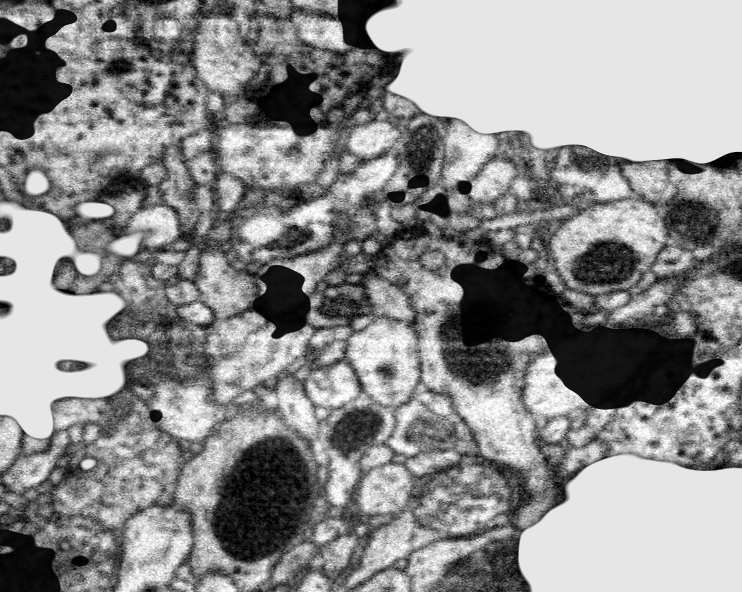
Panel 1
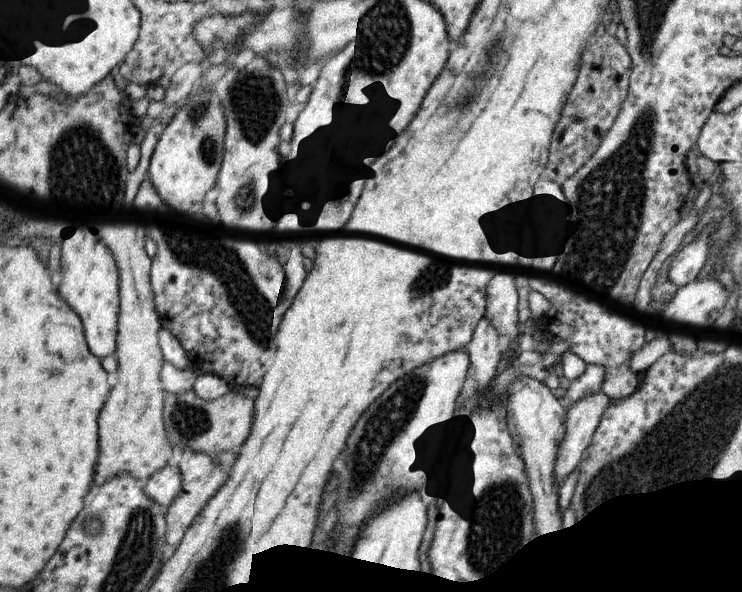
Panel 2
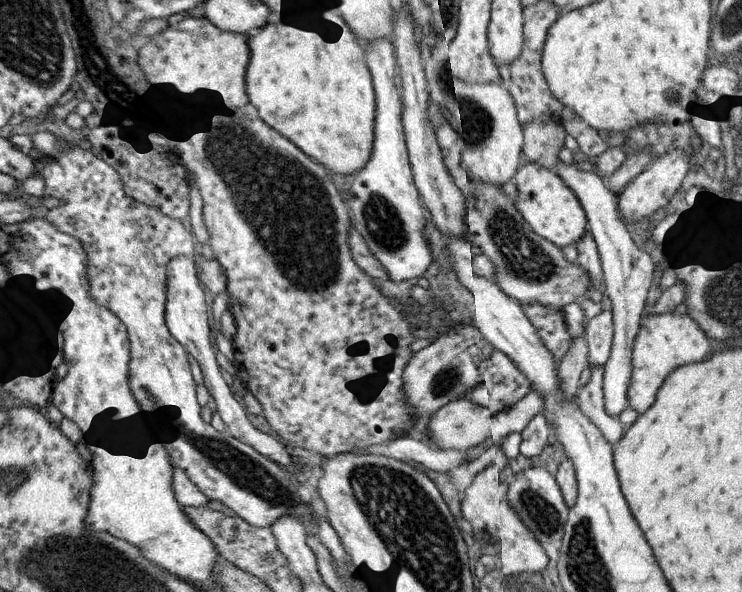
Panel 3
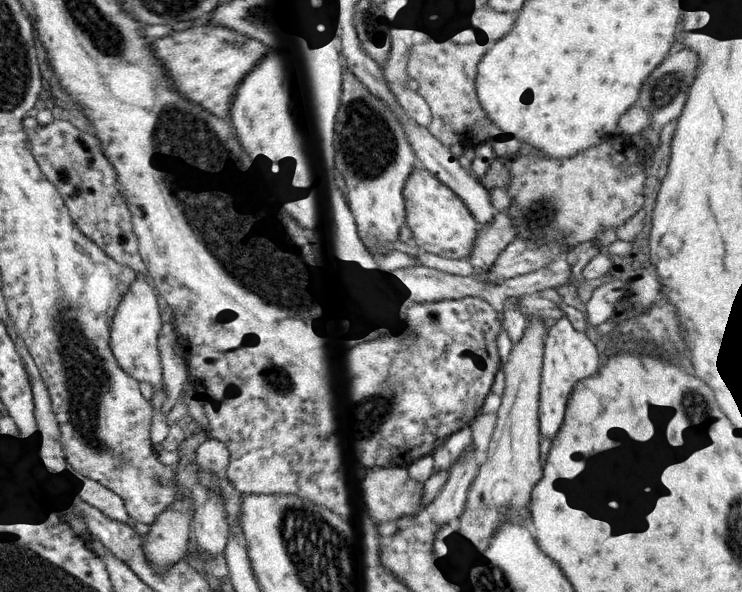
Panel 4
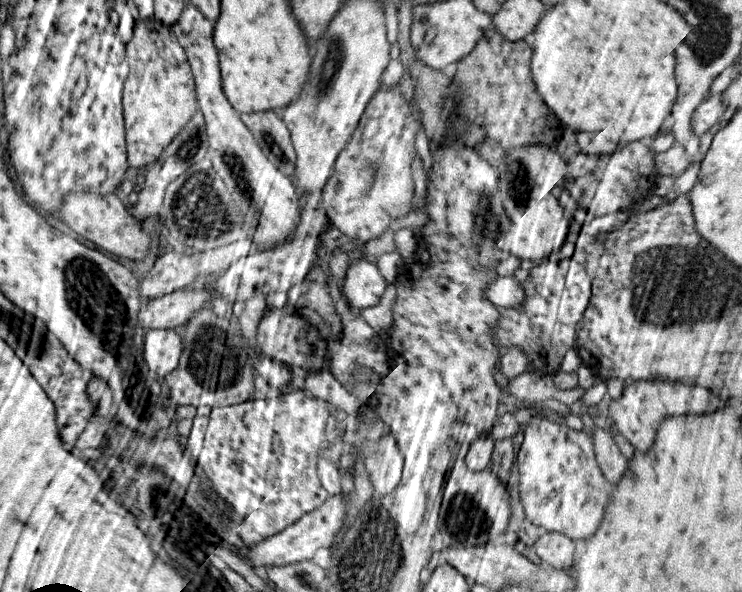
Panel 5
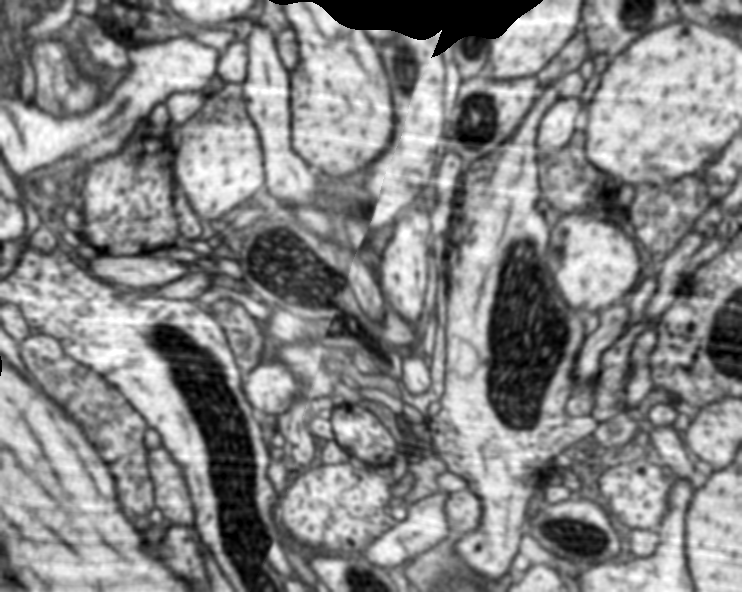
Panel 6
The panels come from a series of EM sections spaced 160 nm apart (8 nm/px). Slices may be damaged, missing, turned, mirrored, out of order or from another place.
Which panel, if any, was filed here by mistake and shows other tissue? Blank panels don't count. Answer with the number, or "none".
1

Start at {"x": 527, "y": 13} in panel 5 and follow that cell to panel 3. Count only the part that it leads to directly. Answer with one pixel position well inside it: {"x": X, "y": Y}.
{"x": 480, "y": 131}

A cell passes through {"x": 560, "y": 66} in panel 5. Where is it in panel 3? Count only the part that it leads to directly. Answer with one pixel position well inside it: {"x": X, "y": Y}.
{"x": 635, "y": 54}

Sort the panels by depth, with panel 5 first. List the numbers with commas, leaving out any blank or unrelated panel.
5, 6, 3, 4, 2

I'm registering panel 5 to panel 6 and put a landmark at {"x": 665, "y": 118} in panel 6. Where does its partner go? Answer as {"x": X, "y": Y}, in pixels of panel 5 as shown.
{"x": 619, "y": 64}

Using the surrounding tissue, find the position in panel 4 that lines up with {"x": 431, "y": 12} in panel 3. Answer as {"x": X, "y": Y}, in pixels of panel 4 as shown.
{"x": 350, "y": 59}

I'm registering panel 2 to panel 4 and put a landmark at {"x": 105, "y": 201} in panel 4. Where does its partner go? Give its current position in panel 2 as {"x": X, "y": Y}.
{"x": 562, "y": 122}

